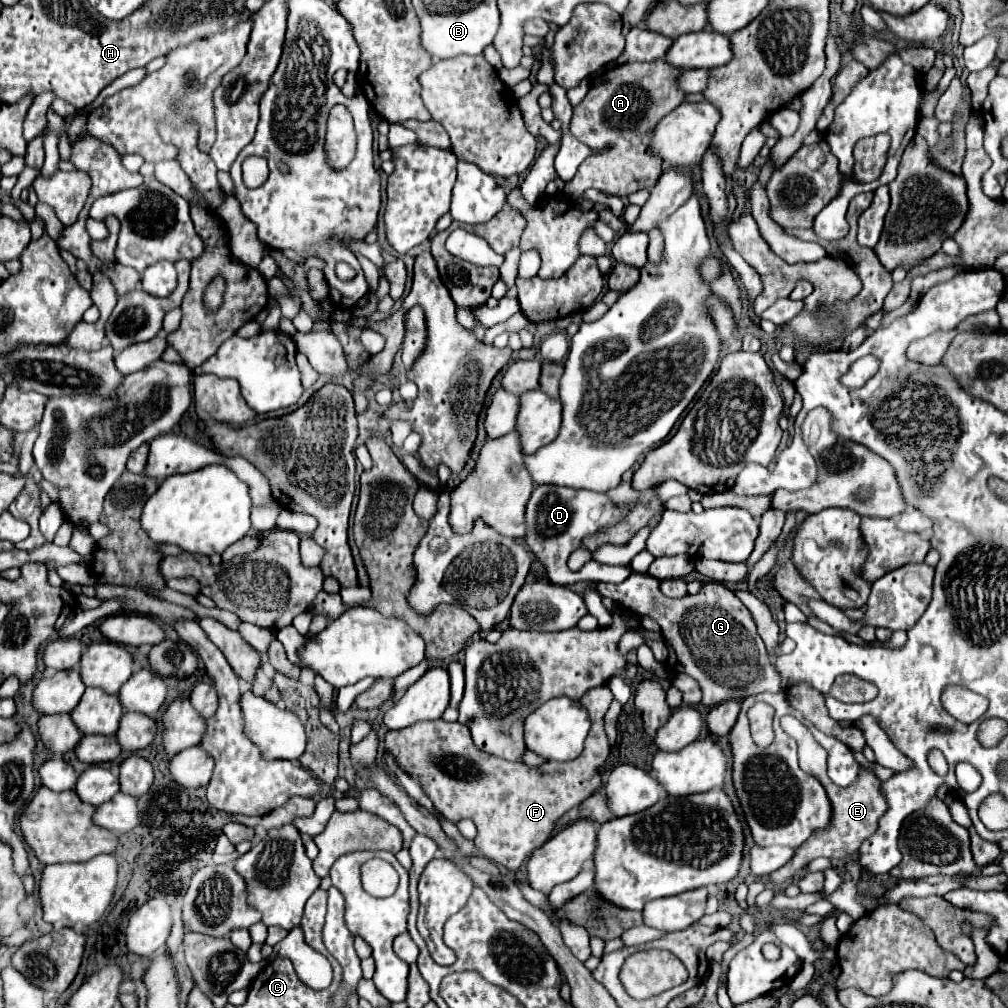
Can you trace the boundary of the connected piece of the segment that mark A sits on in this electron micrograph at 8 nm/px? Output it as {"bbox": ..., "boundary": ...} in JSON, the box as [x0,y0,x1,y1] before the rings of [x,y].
{"bbox":[563,59,685,199],"boundary":[[[657,59],[651,63],[637,61],[637,63],[617,65],[617,67],[599,71],[593,77],[585,99],[575,107],[573,119],[569,123],[571,135],[581,143],[585,143],[593,153],[579,165],[575,177],[565,185],[563,191],[567,195],[571,195],[573,199],[579,199],[585,189],[593,187],[605,195],[629,197],[631,193],[639,189],[651,189],[657,183],[657,179],[663,173],[663,159],[657,157],[655,151],[651,149],[651,137],[657,123],[685,99],[685,93],[677,85],[679,75],[681,75],[681,69],[669,65],[665,59]]]}

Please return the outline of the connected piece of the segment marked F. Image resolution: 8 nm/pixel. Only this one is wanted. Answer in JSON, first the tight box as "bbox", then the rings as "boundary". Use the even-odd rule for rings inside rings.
{"bbox":[385,685,613,873],"boundary":[[[607,685],[589,689],[583,699],[581,705],[589,711],[591,717],[591,731],[589,731],[589,739],[585,741],[585,751],[573,759],[573,761],[565,761],[565,763],[557,763],[557,761],[547,761],[543,767],[529,767],[523,763],[509,763],[505,759],[497,759],[481,749],[475,747],[473,739],[471,739],[471,731],[469,727],[461,725],[461,723],[447,723],[443,719],[435,719],[435,721],[425,721],[425,723],[415,723],[413,727],[405,727],[399,731],[389,731],[385,735],[385,755],[389,755],[393,759],[393,763],[403,769],[407,775],[417,777],[425,795],[435,803],[437,811],[451,823],[457,823],[465,817],[473,819],[473,823],[477,825],[477,837],[475,837],[475,845],[481,851],[481,855],[489,857],[491,861],[507,867],[509,871],[517,873],[523,863],[531,857],[531,853],[535,849],[539,849],[555,831],[557,821],[575,805],[581,805],[587,797],[591,797],[597,789],[601,789],[601,775],[599,775],[599,765],[605,763],[607,755],[609,755],[609,743],[605,739],[605,731],[601,727],[603,715],[609,709],[613,701],[613,693]]]}

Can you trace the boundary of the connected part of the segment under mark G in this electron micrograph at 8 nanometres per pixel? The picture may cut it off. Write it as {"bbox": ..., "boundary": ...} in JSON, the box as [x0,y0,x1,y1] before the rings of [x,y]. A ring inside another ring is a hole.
{"bbox":[595,573,781,707],"boundary":[[[631,573],[623,583],[597,583],[595,589],[603,597],[615,599],[623,609],[633,611],[639,617],[651,617],[659,623],[663,641],[669,649],[667,665],[675,659],[675,671],[685,671],[699,683],[703,691],[701,703],[705,707],[719,705],[721,701],[745,697],[757,693],[779,693],[781,675],[773,667],[749,609],[739,597],[721,583],[707,581],[695,595],[681,599],[665,597],[657,585],[657,579],[643,573]]]}

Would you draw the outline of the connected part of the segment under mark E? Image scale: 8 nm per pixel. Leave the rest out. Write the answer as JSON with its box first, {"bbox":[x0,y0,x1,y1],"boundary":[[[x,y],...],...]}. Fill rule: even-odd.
{"bbox":[769,767,889,889],"boundary":[[[861,767],[861,779],[857,783],[853,783],[853,787],[837,787],[835,783],[831,783],[831,779],[821,781],[821,785],[825,787],[825,791],[833,803],[833,827],[829,827],[829,831],[821,831],[821,835],[813,835],[813,839],[809,839],[809,843],[803,843],[801,849],[797,849],[797,855],[785,867],[781,867],[781,871],[775,871],[769,875],[769,883],[775,889],[785,887],[789,881],[795,879],[795,875],[801,875],[803,869],[817,857],[849,859],[849,857],[857,855],[863,841],[869,839],[877,831],[879,819],[889,809],[887,799],[881,793],[881,781],[865,767]]]}

